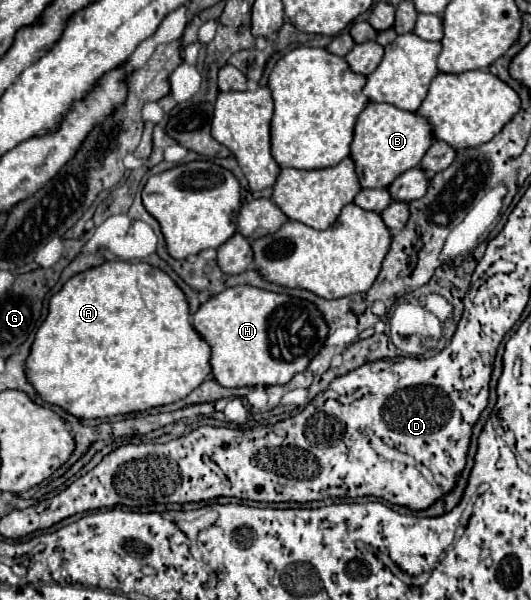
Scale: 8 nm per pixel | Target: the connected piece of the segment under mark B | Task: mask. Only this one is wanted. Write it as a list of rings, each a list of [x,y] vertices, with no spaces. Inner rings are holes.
[[[368,103],[356,119],[354,139],[350,143],[350,159],[354,161],[360,187],[388,187],[398,175],[420,165],[430,143],[430,127],[418,115],[388,103]]]

